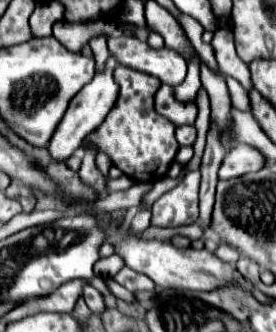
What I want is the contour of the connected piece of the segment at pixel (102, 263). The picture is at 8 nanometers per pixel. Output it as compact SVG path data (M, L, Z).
M117 254L109 256L109 258L99 258L95 264L95 276L113 276L123 268L123 260L119 260Z

